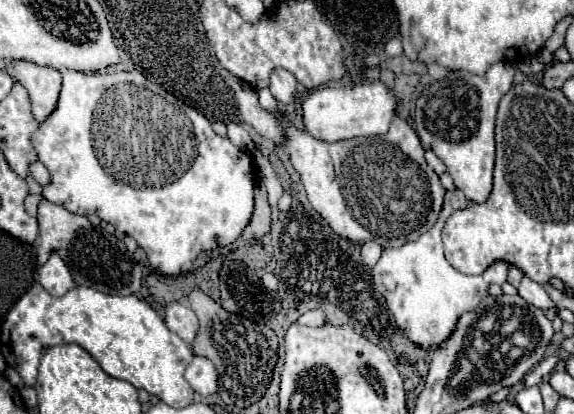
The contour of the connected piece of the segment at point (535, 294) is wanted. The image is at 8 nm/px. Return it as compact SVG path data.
M523 276L523 282L521 282L521 286L519 286L519 296L525 298L529 304L541 308L541 310L549 310L549 308L553 306L553 300L547 296L545 288L543 288L541 284L533 282L533 280L527 278L527 276Z

